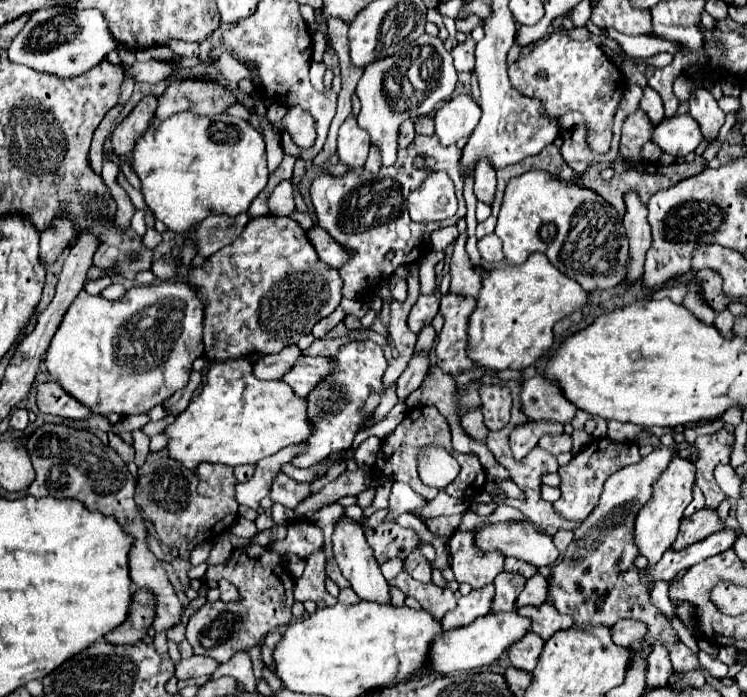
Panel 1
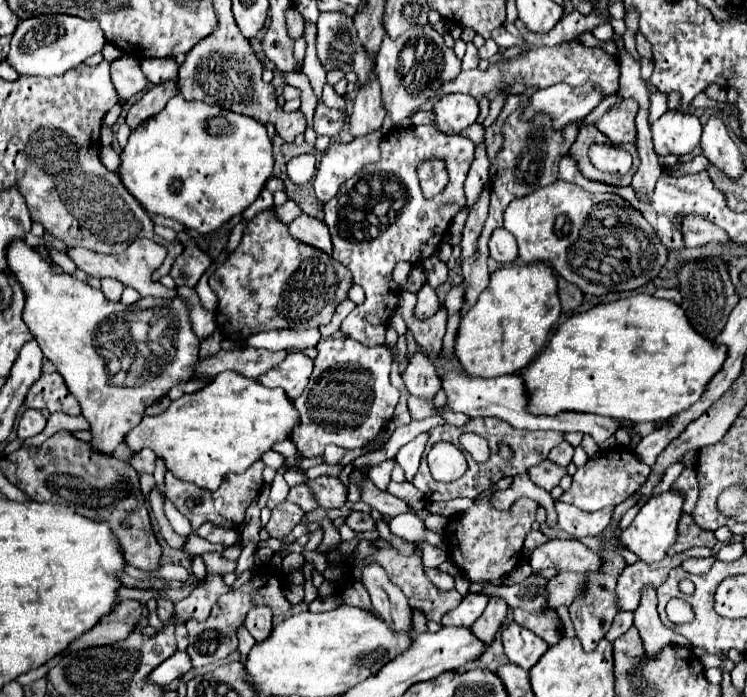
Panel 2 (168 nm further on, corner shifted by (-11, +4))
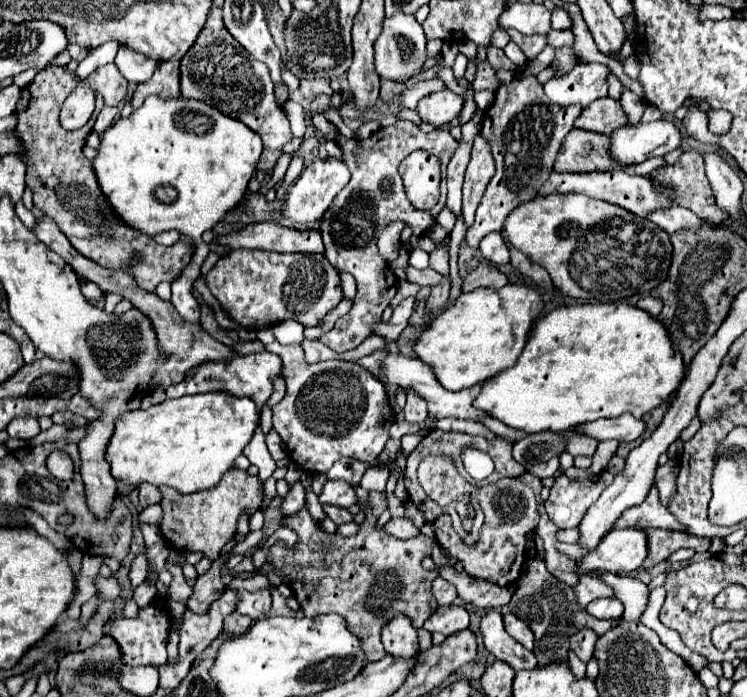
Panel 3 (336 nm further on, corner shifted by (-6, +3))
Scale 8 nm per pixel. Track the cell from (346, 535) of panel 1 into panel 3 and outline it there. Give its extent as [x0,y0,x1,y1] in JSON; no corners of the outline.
[381,615,419,657]

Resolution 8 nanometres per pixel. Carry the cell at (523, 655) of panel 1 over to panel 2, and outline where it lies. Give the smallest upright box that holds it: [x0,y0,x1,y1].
[500,622,548,670]

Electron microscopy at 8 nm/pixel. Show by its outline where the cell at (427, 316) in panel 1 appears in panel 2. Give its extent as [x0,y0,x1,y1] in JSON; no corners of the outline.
[414,284,440,320]

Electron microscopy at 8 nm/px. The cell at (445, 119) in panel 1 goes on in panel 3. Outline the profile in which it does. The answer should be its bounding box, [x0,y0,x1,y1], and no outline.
[417,89,465,127]

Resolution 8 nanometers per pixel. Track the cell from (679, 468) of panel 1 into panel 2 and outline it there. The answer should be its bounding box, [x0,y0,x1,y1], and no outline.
[618,492,682,562]

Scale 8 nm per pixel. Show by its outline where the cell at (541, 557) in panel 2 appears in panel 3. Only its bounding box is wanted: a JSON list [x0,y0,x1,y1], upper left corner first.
[591,571,649,621]

